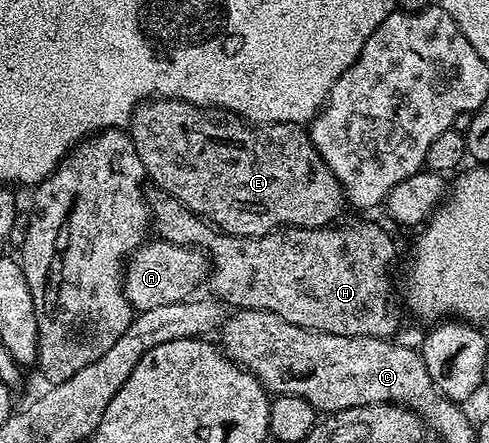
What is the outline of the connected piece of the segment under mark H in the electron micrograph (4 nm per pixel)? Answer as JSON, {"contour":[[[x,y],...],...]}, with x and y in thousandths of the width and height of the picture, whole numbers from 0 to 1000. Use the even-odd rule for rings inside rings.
{"contour":[[[337,447],[335,526],[331,540],[364,555],[407,560],[429,587],[431,664],[468,695],[493,702],[550,702],[593,734],[636,747],[683,752],[691,761],[808,758],[818,729],[810,666],[802,659],[802,591],[810,585],[810,549],[785,512],[769,503],[720,503],[714,512],[583,512],[550,530],[495,535],[460,530],[399,485],[372,454]]]}

